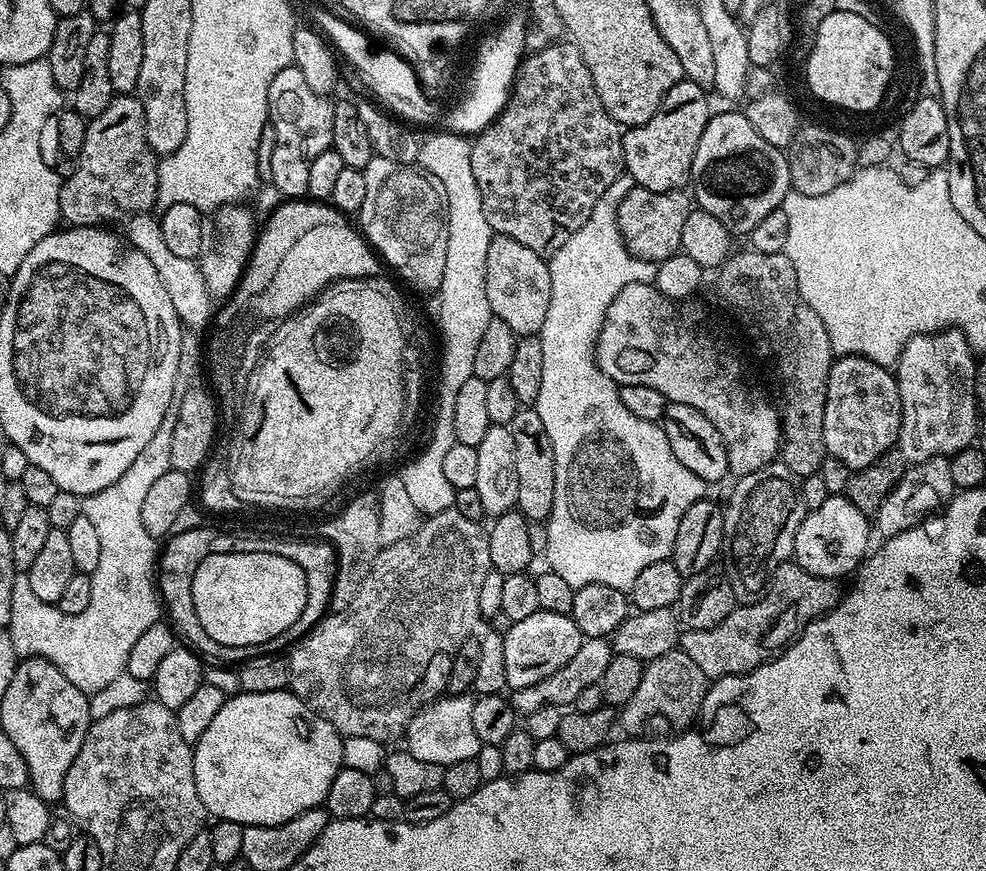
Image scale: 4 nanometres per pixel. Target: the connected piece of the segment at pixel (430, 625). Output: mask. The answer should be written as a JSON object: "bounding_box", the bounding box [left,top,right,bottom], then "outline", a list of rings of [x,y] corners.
{"bounding_box":[287,506,492,742],"outline":[[[455,506],[448,508],[444,512],[439,512],[433,516],[427,517],[421,523],[410,538],[402,538],[402,542],[381,547],[378,558],[374,565],[374,574],[368,577],[368,583],[364,586],[364,591],[360,593],[359,598],[346,610],[341,612],[329,611],[323,620],[311,628],[300,640],[291,645],[287,653],[288,662],[288,688],[297,696],[310,711],[316,715],[326,718],[336,727],[341,737],[357,736],[358,738],[374,738],[381,742],[396,740],[405,735],[408,730],[408,723],[413,720],[421,708],[434,700],[440,699],[445,695],[450,678],[450,666],[454,662],[454,654],[458,654],[458,646],[466,642],[477,631],[476,623],[482,620],[478,610],[478,594],[482,591],[482,581],[486,579],[486,574],[492,571],[490,562],[490,542],[485,525],[479,520],[462,518],[458,514]]]}

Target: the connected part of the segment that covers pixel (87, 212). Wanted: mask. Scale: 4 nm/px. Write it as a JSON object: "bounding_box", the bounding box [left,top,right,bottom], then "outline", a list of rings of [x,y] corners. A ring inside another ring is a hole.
{"bounding_box":[60,94,160,228],"outline":[[[116,94],[113,95],[110,106],[102,110],[94,119],[87,121],[86,142],[82,142],[80,155],[76,157],[71,165],[72,173],[66,176],[66,179],[60,186],[60,215],[63,223],[77,228],[94,228],[97,226],[112,226],[115,220],[120,222],[127,221],[128,217],[136,216],[140,212],[152,212],[156,208],[156,195],[158,194],[158,170],[160,169],[158,157],[154,150],[150,150],[150,142],[146,142],[146,114],[142,110],[142,102],[139,96],[135,94]]]}

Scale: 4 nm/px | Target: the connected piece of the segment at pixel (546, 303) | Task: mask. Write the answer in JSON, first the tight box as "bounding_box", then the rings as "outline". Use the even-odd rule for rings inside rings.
{"bounding_box":[485,235,550,337],"outline":[[[493,235],[486,255],[485,286],[493,317],[506,322],[517,337],[540,333],[542,322],[546,322],[546,310],[550,310],[550,270],[545,257],[534,254],[522,242],[514,242],[514,238]]]}

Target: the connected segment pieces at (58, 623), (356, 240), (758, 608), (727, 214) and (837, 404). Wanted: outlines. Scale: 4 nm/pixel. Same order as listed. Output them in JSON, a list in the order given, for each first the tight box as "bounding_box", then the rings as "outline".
[{"bounding_box":[6,410,176,694],"outline":[[[166,410],[166,418],[162,418],[162,426],[154,430],[154,438],[146,442],[146,446],[130,462],[130,470],[118,478],[106,490],[98,490],[94,494],[83,497],[82,515],[90,518],[99,539],[98,566],[90,574],[92,585],[90,586],[90,606],[82,610],[82,614],[62,614],[62,610],[55,604],[42,602],[34,590],[30,590],[30,582],[27,575],[17,574],[14,578],[14,590],[10,590],[10,622],[6,625],[12,645],[17,657],[27,658],[29,656],[40,656],[43,660],[48,660],[78,690],[85,694],[91,694],[109,685],[118,674],[126,670],[126,658],[130,658],[130,650],[134,642],[146,629],[162,620],[162,596],[158,591],[158,540],[157,537],[146,530],[144,519],[142,518],[142,506],[146,494],[150,491],[150,486],[162,478],[172,468],[170,462],[170,441],[174,438],[174,422],[176,415],[171,410]]]},{"bounding_box":[206,198,382,398],"outline":[[[292,198],[280,203],[284,204],[273,210],[265,224],[263,221],[240,282],[231,296],[219,305],[214,327],[207,333],[208,340],[206,336],[206,364],[208,360],[211,387],[220,398],[231,388],[241,390],[246,386],[251,354],[258,348],[256,328],[275,320],[288,320],[293,312],[300,311],[338,280],[367,281],[376,278],[372,276],[382,269],[375,248],[365,240],[359,227],[348,221],[351,219],[345,213],[311,198]]]},{"bounding_box":[678,562,842,681],"outline":[[[794,562],[779,564],[772,571],[772,579],[764,590],[764,595],[753,604],[740,604],[718,626],[710,626],[710,630],[688,630],[681,635],[678,641],[679,651],[685,652],[695,664],[702,669],[702,674],[709,681],[721,680],[724,676],[737,676],[743,672],[754,670],[762,666],[773,656],[780,655],[810,622],[819,616],[824,616],[839,602],[842,595],[841,585],[830,578],[822,578],[818,574],[810,574],[802,570]]]},{"bounding_box":[690,111,793,234],"outline":[[[743,111],[719,112],[710,119],[706,130],[702,130],[702,138],[698,138],[698,150],[694,150],[694,162],[692,163],[692,178],[690,192],[695,203],[702,210],[714,214],[722,226],[726,226],[733,234],[747,234],[770,214],[770,210],[781,207],[788,193],[793,191],[790,178],[790,166],[787,155],[781,149],[770,146],[754,126],[744,117]]]},{"bounding_box":[822,356,902,472],"outline":[[[841,356],[833,359],[832,369],[828,375],[828,385],[826,386],[826,418],[822,418],[822,438],[824,439],[824,450],[827,455],[838,458],[838,462],[846,462],[846,466],[852,472],[861,472],[866,466],[878,462],[878,458],[882,458],[882,454],[886,454],[896,448],[896,439],[900,433],[901,426],[902,398],[898,394],[898,382],[895,375],[889,369],[878,366],[878,362],[874,362],[865,356]]]}]

